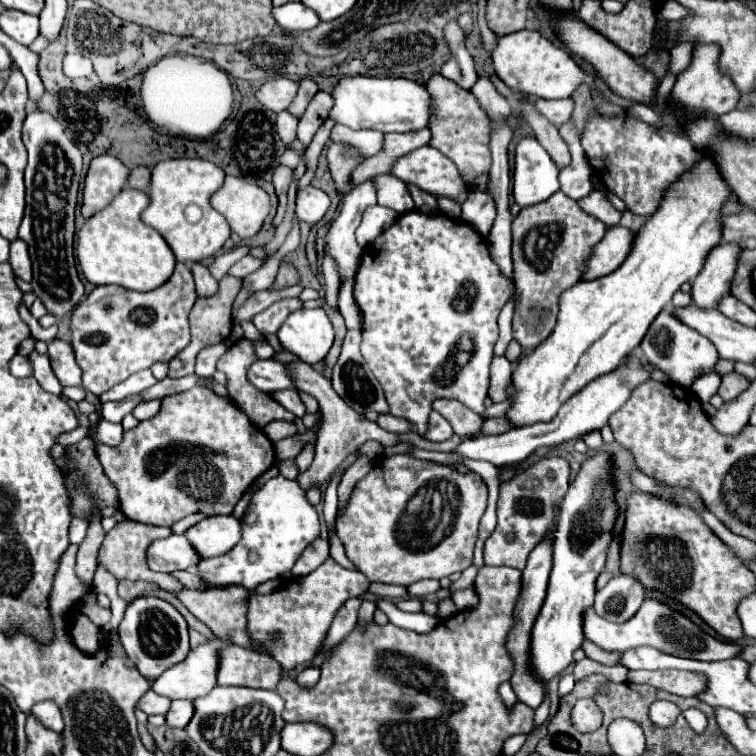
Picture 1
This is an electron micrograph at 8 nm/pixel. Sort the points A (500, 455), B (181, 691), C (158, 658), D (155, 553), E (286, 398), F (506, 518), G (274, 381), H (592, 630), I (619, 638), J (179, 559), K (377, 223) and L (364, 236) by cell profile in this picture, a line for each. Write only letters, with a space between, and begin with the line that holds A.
A
B
C
D J
E
F
G
H I
K L

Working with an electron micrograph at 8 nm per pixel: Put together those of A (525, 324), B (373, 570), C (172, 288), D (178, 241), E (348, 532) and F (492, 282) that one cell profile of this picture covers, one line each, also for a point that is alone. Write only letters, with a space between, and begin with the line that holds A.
A
B E
C
D
F

